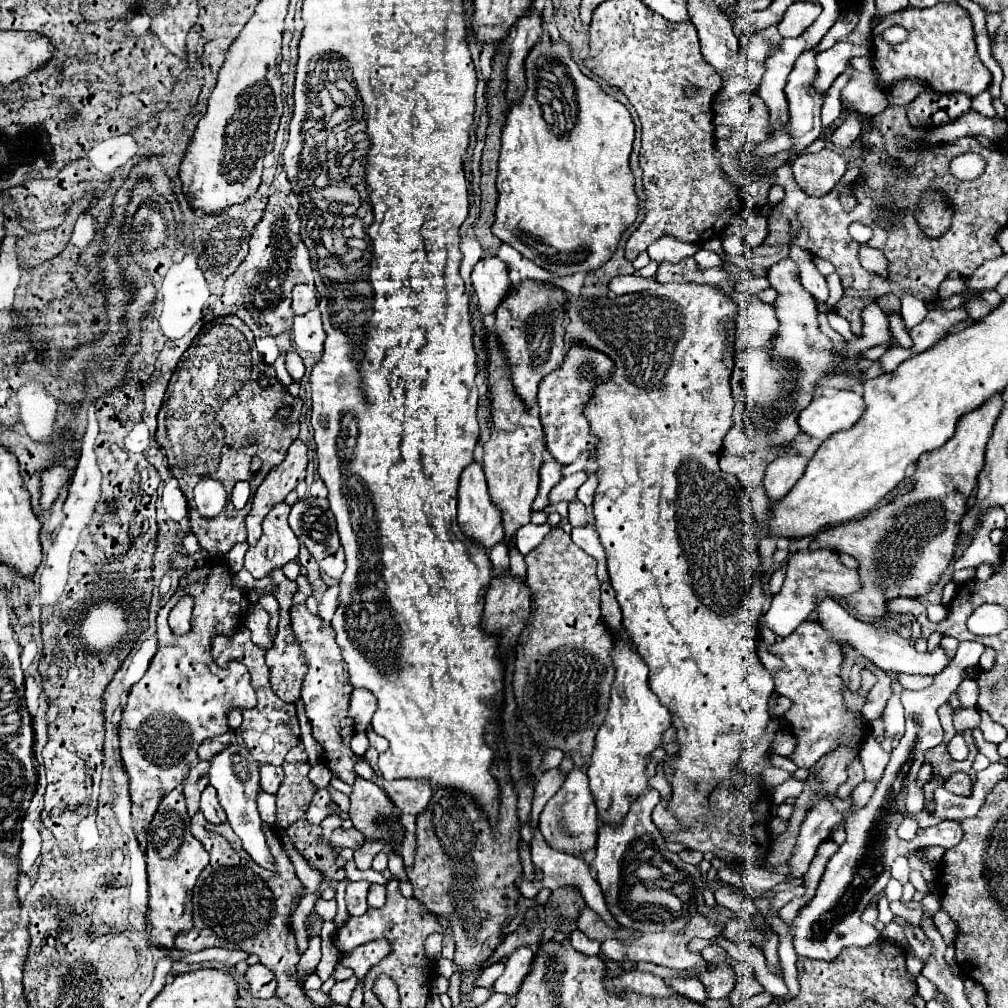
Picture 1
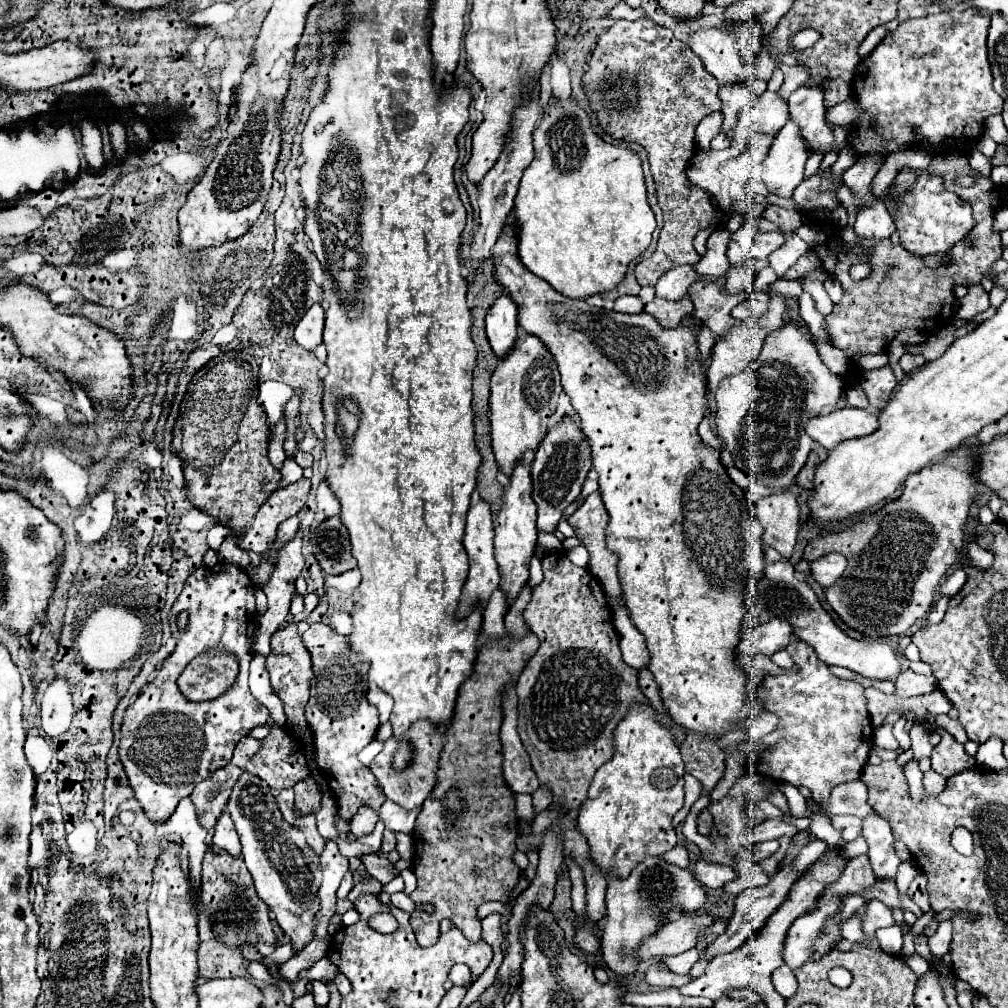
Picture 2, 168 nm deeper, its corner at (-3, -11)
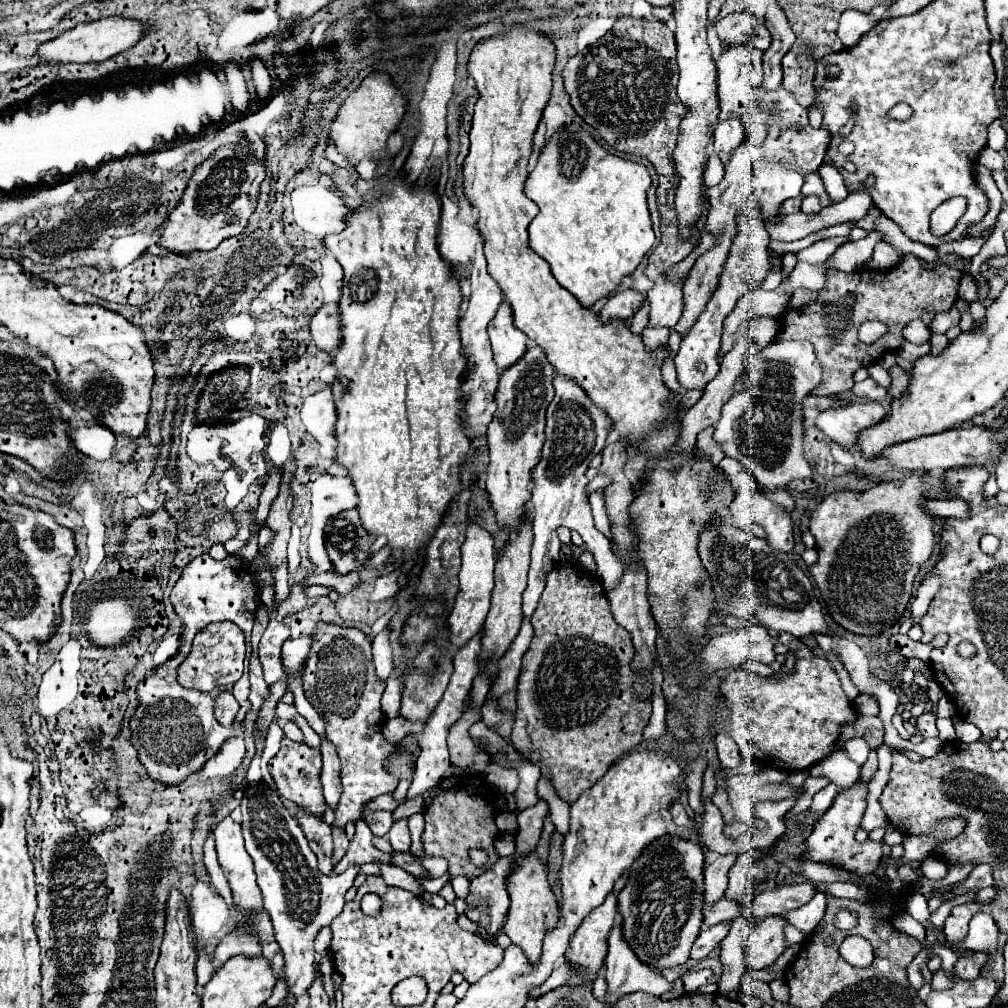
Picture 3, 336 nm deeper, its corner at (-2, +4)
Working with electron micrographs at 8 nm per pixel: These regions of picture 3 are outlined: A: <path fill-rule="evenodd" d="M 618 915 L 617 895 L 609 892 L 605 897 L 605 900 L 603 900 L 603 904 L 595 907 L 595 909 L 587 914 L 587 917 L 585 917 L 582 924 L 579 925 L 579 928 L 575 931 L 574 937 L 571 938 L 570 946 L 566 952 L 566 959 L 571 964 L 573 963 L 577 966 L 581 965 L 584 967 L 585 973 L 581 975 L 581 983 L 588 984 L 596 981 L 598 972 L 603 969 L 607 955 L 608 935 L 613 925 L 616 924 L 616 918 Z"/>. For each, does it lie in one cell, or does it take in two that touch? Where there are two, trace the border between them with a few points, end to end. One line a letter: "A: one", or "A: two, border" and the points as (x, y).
A: one

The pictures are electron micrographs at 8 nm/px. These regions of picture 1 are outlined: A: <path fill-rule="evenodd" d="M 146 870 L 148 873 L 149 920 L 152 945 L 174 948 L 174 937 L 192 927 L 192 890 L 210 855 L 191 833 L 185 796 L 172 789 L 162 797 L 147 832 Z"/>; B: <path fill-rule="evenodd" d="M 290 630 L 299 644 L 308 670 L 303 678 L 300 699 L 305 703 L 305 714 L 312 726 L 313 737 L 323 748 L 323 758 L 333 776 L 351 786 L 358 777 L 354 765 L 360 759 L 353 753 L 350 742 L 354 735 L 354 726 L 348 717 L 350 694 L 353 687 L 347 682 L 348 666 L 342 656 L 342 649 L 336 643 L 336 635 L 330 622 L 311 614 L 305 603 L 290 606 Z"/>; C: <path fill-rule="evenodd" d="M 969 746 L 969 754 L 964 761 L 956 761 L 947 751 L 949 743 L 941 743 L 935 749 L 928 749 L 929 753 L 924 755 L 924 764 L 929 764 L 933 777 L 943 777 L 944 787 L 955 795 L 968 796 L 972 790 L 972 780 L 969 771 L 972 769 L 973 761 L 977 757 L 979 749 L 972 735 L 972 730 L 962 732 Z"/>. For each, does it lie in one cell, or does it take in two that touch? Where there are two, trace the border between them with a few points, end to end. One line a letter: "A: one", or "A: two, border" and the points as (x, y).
A: one
B: one
C: two, border (968, 774), (961, 771), (953, 772), (947, 781)

